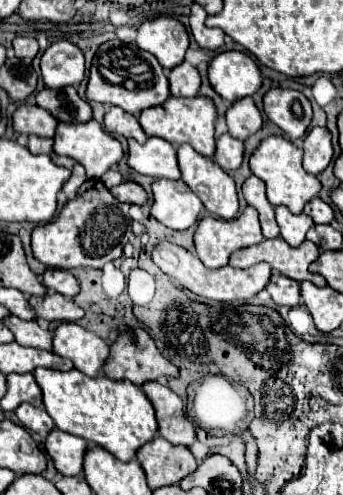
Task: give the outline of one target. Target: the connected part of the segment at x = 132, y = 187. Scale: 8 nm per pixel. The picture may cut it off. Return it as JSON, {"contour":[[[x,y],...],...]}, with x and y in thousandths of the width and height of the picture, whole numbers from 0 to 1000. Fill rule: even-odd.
{"contour":[[[359,366],[353,374],[329,378],[324,382],[329,398],[347,402],[347,406],[364,406],[364,410],[394,410],[394,414],[423,414],[434,406],[434,394],[429,386],[394,370],[394,366]]]}

